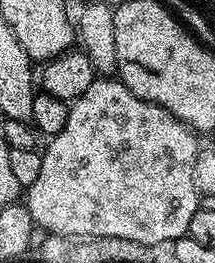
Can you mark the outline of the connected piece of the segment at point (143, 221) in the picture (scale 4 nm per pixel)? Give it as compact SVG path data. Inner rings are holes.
M95 79L91 83L91 87L87 87L87 91L83 91L83 95L79 95L79 99L70 104L67 123L63 127L63 131L59 131L59 135L52 137L48 142L49 146L43 149L39 175L35 179L35 183L31 183L27 187L29 198L24 198L23 204L31 211L34 226L45 228L48 233L54 230L60 230L62 233L75 233L75 227L79 227L79 225L83 231L89 231L89 229L93 231L95 229L93 221L101 219L101 221L97 221L97 223L101 223L101 231L103 232L103 229L113 231L121 239L131 239L135 243L147 243L154 247L160 247L164 241L166 243L175 242L188 234L191 227L191 215L195 215L195 211L199 208L197 140L199 140L198 134L188 125L175 119L175 115L171 115L163 107L136 97L120 79Z

